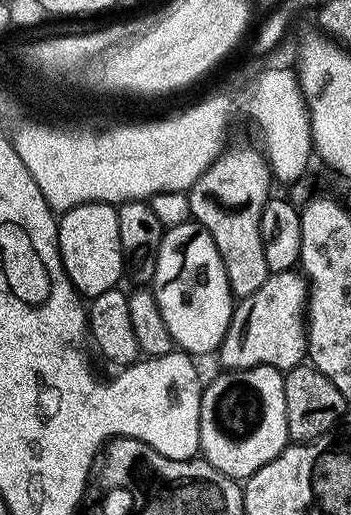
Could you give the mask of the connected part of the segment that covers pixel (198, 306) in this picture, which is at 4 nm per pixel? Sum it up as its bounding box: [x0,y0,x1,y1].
[149,222,233,357]

